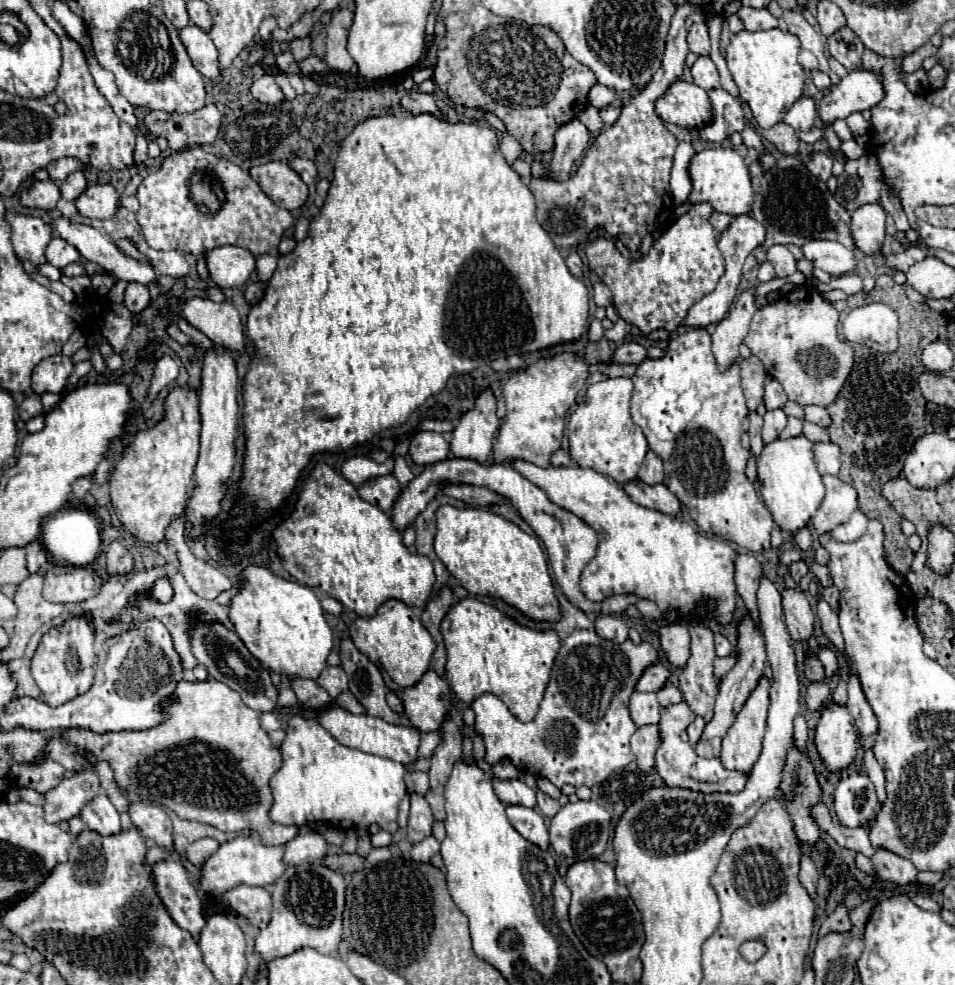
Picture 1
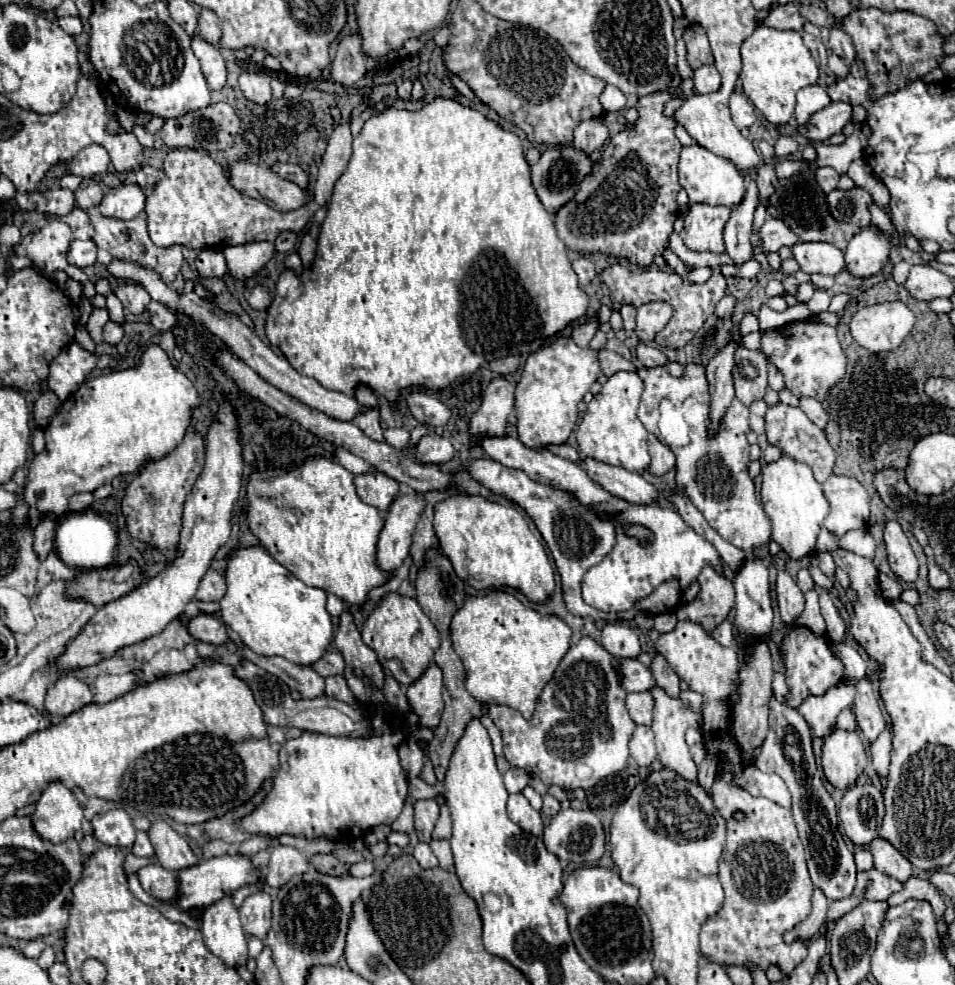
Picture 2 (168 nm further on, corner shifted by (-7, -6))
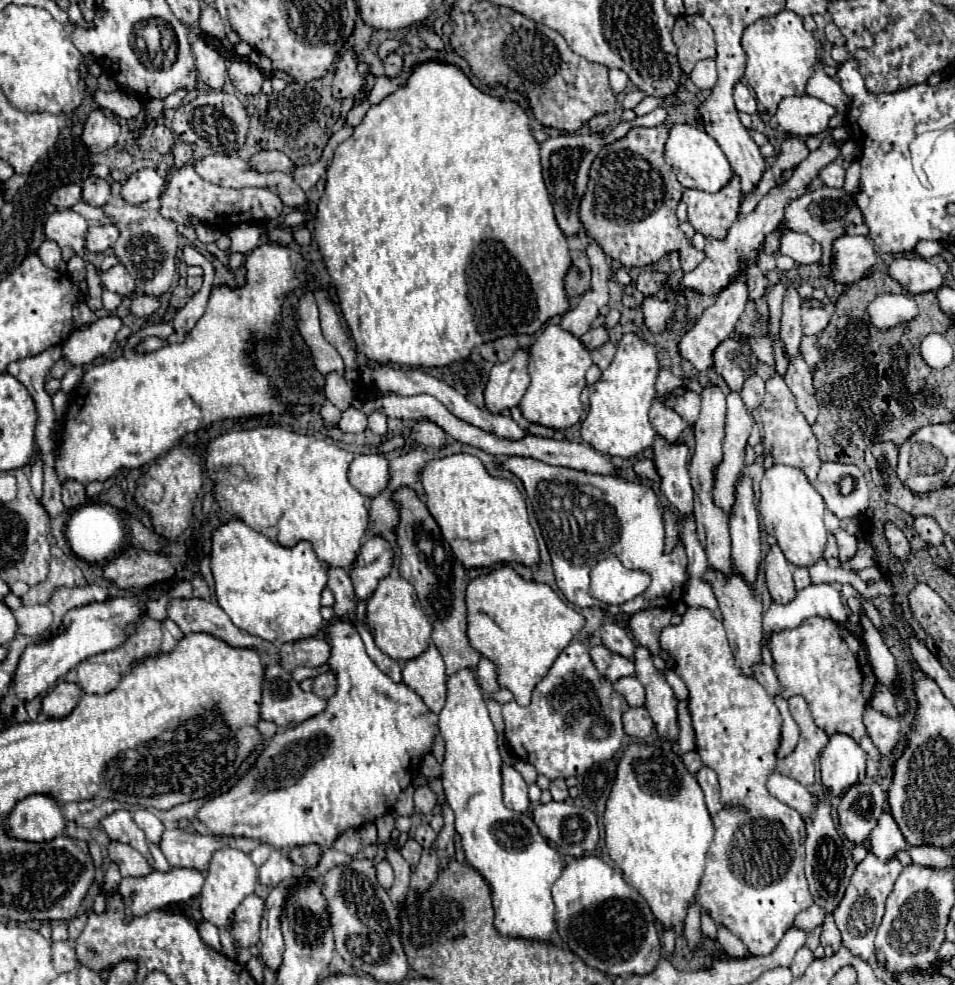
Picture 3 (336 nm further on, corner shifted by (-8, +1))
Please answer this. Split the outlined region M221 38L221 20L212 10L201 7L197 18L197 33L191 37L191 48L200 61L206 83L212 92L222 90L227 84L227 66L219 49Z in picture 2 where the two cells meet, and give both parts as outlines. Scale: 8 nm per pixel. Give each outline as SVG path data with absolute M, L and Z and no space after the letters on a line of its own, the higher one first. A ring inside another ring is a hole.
M206 7L199 9L196 34L210 42L210 44L219 45L222 38L221 20L212 10Z
M200 35L191 37L191 48L201 64L206 83L212 92L218 92L226 86L227 66L220 54L219 45L210 44Z

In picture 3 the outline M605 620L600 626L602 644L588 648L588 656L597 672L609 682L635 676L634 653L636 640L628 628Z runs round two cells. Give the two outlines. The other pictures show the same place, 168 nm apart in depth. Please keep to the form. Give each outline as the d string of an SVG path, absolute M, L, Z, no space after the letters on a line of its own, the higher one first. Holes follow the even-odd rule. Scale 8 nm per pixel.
M605 620L600 626L600 636L603 646L607 647L612 653L617 653L621 657L634 660L636 640L630 634L628 628L616 624L614 620Z
M603 644L588 648L588 656L597 672L609 682L617 681L621 677L635 676L634 660L612 653Z

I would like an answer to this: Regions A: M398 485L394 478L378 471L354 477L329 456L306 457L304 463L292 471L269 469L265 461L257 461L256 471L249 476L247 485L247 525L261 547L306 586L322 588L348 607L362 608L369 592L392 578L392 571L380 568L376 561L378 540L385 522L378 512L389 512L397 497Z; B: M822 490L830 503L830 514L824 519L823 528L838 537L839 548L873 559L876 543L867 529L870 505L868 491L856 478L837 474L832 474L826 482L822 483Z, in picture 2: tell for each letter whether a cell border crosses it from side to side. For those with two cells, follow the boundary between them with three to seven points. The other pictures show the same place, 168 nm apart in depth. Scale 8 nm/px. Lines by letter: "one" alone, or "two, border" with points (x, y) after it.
A: two, border (355, 477), (353, 483), (357, 495), (369, 505), (373, 505), (378, 511)
B: two, border (866, 529), (861, 527), (847, 531), (839, 539)

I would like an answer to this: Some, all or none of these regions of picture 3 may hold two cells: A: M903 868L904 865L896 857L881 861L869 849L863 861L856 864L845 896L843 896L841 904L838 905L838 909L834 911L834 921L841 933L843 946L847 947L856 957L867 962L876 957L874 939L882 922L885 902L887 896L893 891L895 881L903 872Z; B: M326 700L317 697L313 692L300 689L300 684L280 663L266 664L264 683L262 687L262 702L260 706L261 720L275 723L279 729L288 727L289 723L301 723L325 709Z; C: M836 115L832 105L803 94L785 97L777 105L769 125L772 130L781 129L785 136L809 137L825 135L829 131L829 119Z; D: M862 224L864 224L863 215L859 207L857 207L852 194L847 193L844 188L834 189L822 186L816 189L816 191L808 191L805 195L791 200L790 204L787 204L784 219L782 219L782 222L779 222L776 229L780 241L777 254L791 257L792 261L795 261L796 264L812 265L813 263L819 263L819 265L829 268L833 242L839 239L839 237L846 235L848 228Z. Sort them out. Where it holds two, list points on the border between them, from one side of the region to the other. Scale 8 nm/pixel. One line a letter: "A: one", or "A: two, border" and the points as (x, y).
A: one
B: one
C: one
D: two, border (782, 222), (789, 228), (805, 232), (820, 244), (821, 253), (817, 262)

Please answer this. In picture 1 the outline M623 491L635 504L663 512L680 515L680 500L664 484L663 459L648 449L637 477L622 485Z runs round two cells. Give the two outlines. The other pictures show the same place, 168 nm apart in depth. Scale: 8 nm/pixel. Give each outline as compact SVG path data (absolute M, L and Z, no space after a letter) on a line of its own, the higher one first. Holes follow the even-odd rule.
M648 449L638 470L637 478L648 485L664 483L664 462L653 450Z
M635 478L622 485L623 491L635 504L663 512L680 515L680 500L664 483L648 485Z

